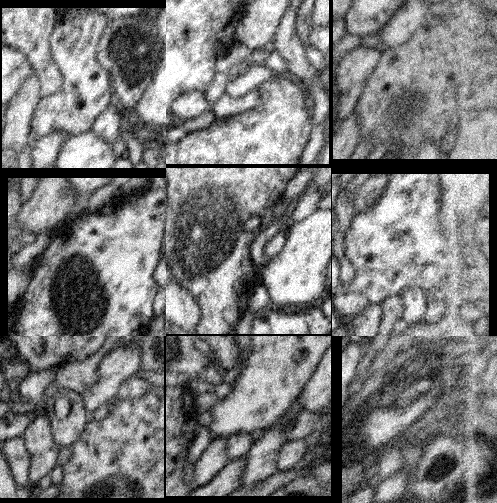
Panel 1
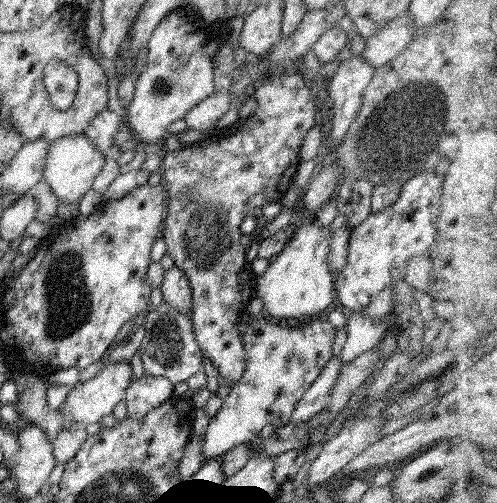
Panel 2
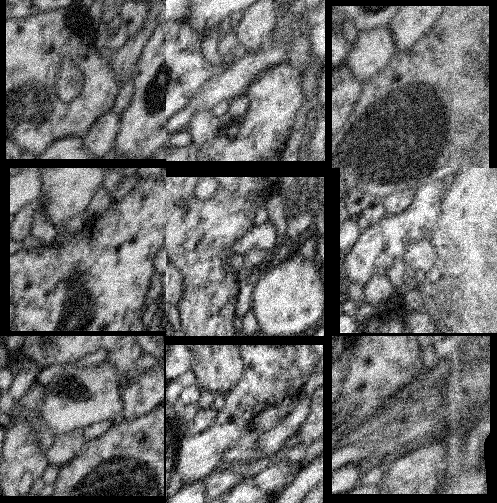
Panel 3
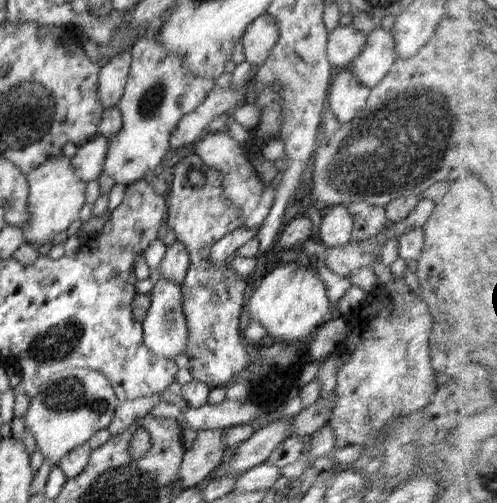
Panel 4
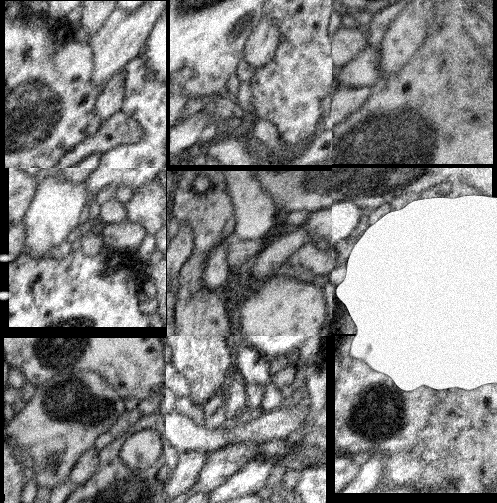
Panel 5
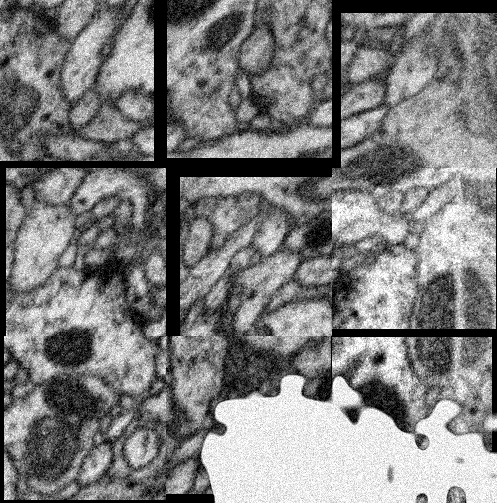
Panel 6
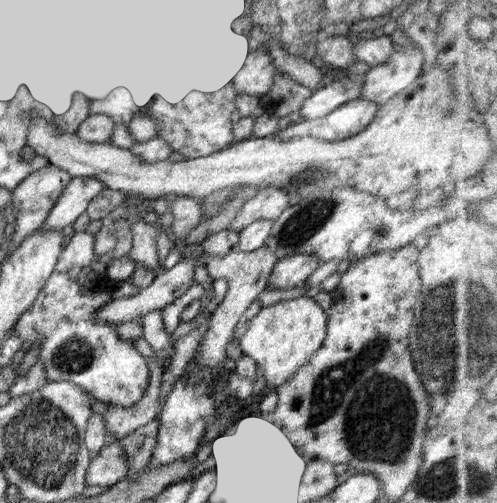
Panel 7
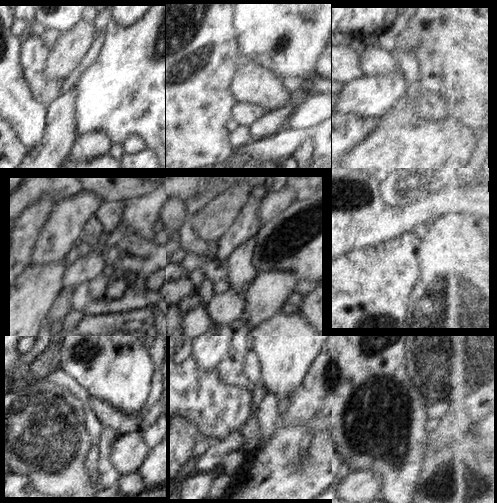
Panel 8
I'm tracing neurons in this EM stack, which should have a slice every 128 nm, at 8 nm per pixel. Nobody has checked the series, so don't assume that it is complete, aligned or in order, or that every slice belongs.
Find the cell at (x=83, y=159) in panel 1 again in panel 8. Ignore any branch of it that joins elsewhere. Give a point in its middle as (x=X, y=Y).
(x=30, y=299)

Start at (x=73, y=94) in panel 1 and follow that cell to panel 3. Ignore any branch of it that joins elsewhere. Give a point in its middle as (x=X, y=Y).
(x=25, y=54)

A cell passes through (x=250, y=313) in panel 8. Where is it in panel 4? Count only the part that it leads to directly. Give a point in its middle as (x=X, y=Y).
(x=342, y=261)

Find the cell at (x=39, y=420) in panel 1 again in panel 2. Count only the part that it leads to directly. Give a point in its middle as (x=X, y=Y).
(x=32, y=467)

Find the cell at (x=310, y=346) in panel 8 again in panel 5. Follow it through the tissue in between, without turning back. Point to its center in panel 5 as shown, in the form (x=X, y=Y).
(x=282, y=316)

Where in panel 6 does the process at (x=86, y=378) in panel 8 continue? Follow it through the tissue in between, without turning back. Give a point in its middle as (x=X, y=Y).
(x=77, y=324)

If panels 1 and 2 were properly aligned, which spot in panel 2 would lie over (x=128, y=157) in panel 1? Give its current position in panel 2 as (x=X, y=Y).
(x=127, y=149)

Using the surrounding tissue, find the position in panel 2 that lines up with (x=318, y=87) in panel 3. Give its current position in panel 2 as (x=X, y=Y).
(x=325, y=94)

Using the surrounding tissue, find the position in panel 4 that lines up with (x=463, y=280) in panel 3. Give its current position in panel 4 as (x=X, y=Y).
(x=455, y=283)

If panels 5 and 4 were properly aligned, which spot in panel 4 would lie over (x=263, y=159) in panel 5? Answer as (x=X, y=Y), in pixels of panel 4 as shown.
(x=259, y=162)

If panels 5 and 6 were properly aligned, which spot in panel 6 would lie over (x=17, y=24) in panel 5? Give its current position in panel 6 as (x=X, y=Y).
(x=0, y=16)

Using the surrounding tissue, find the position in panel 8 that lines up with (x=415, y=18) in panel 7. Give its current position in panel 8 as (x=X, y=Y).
(x=405, y=25)

